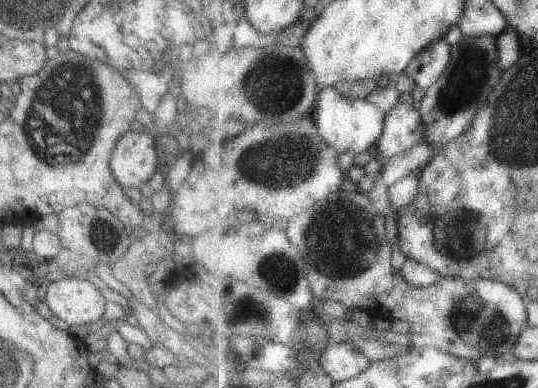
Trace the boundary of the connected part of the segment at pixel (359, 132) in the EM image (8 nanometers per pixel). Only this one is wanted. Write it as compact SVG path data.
M327 87L319 93L313 123L319 134L337 152L357 154L369 146L377 146L386 124L386 111L366 99L353 99L341 94L335 87Z

